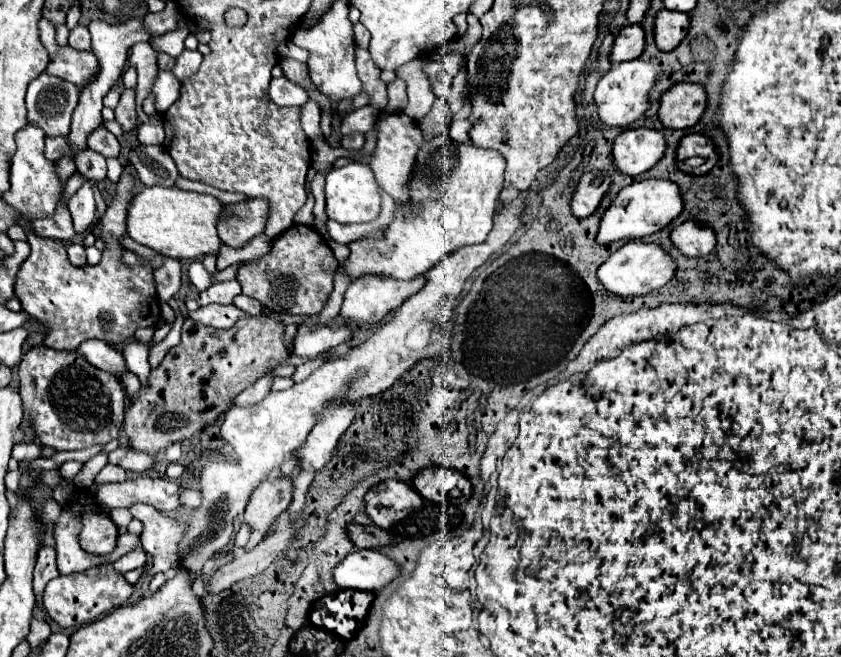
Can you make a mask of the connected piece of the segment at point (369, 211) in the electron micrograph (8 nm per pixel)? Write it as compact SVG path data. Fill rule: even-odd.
M349 162L343 168L331 170L327 174L327 184L325 184L325 210L327 218L339 224L357 224L357 222L375 220L381 212L381 196L371 168L361 162Z

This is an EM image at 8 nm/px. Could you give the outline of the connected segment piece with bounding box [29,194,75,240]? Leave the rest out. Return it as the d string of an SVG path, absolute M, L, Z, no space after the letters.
M63 194L57 202L57 208L53 212L53 216L49 218L37 218L35 222L29 222L33 232L39 238L53 238L53 240L71 240L75 236L73 232L73 224L71 224L71 216L67 210L67 204L63 202Z

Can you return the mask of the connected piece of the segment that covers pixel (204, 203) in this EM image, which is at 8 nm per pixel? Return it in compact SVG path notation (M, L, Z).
M147 186L139 194L135 194L129 214L127 214L127 234L143 244L149 246L163 256L169 258L201 258L205 254L219 254L221 238L217 234L217 224L223 216L225 204L221 204L215 196L185 192L177 186Z

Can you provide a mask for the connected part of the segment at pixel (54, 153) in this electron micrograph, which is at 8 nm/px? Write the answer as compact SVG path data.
M57 136L57 138L47 138L45 140L45 158L55 162L59 160L63 154L67 152L67 138L65 136Z

